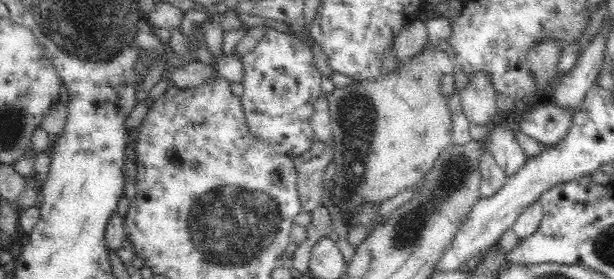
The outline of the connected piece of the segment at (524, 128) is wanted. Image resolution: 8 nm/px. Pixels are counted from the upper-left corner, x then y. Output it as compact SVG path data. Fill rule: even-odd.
M553 101L539 102L521 117L520 131L552 146L564 138L572 126L574 113Z

